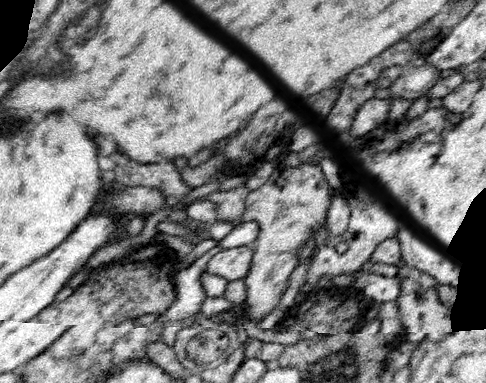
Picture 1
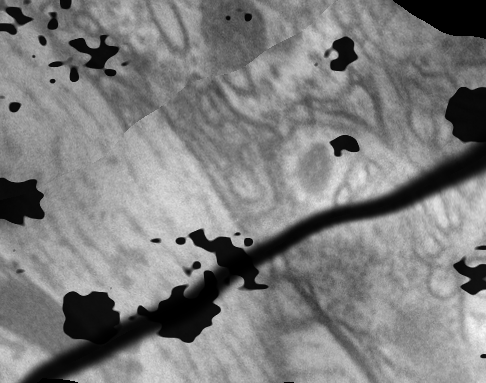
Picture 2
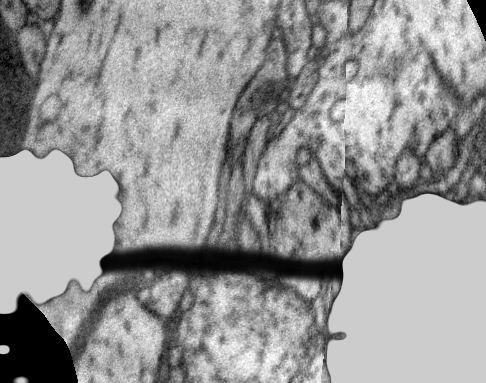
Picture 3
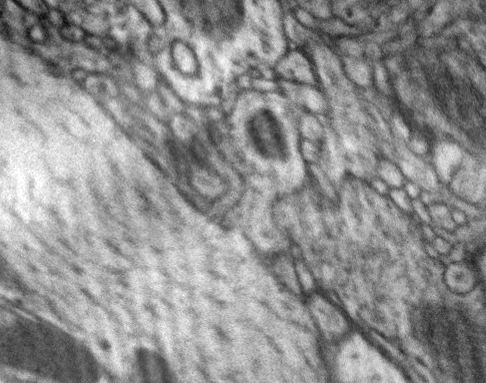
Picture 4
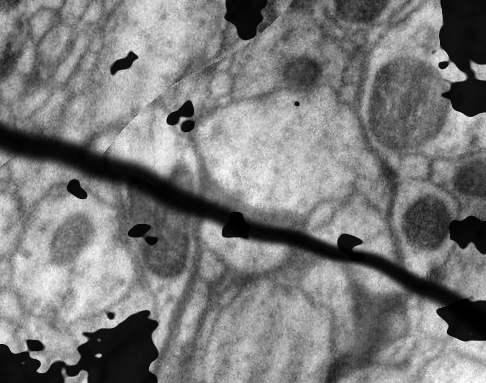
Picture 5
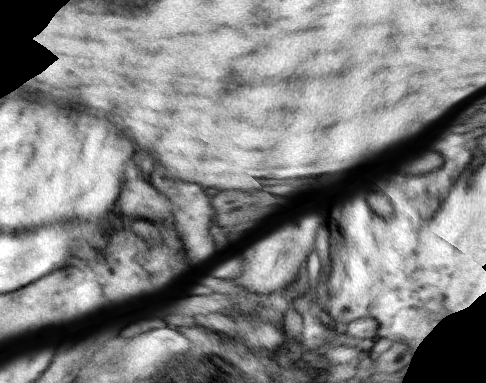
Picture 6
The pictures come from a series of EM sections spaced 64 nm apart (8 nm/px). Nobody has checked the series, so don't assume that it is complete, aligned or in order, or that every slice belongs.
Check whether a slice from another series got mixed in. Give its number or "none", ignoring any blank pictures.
5

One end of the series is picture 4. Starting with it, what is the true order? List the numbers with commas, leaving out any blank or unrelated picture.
4, 2, 3, 6, 1

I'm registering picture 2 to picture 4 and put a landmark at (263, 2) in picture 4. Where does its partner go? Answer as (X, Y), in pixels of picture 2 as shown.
(324, 28)

